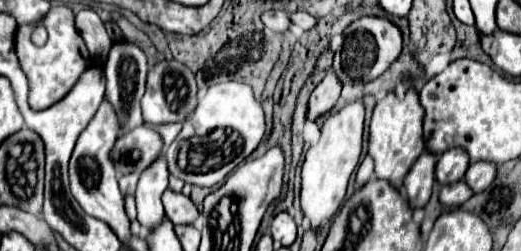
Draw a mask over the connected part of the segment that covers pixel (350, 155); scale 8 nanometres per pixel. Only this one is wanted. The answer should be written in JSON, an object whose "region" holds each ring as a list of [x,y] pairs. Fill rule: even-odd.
{"region":[[[351,102],[343,106],[337,114],[325,120],[319,142],[313,144],[305,154],[305,162],[301,168],[299,202],[303,218],[309,222],[311,230],[319,230],[325,222],[329,222],[345,200],[349,176],[359,164],[361,140],[363,140],[363,116],[365,110],[361,102]]]}

